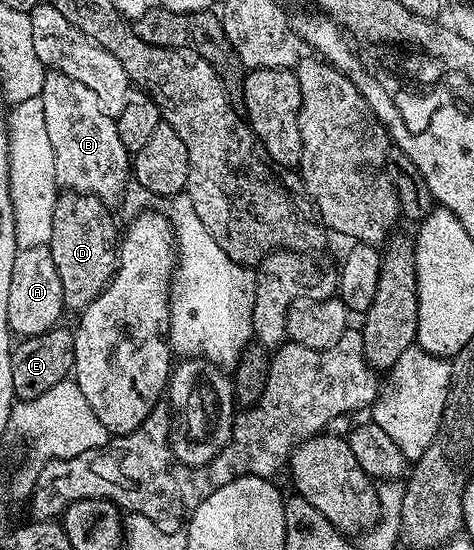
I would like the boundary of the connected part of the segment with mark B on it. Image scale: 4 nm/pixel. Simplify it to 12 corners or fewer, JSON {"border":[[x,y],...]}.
{"border":[[56,69],[41,97],[56,187],[118,203],[129,155],[115,119]]}

